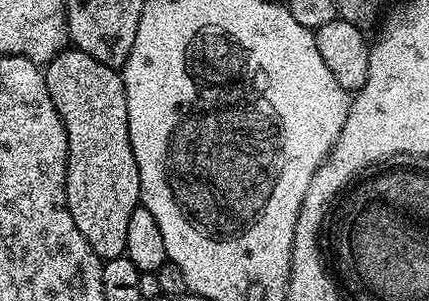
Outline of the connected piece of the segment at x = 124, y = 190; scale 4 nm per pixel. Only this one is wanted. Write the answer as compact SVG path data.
M67 48L45 63L44 73L48 84L48 96L56 104L56 112L66 129L68 156L66 157L66 199L68 212L80 228L80 236L92 244L92 252L103 260L120 258L128 244L128 216L140 204L140 172L136 168L136 156L128 136L128 100L124 92L121 73L100 60L92 60L88 52Z

